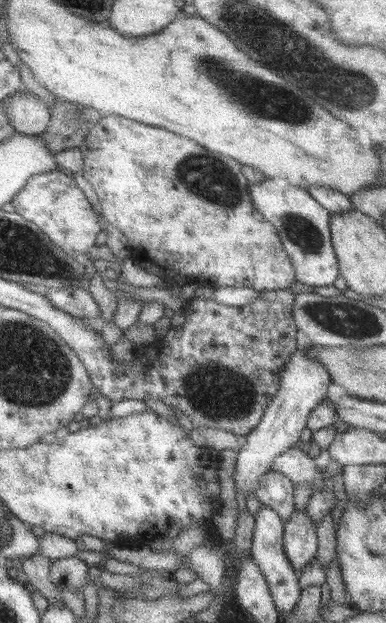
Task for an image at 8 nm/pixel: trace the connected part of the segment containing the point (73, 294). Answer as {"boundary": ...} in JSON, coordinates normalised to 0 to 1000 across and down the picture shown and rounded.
{"boundary":[[[199,461],[199,464],[130,464],[119,474],[148,494],[207,510],[262,514],[262,490],[246,483],[241,470]]]}

